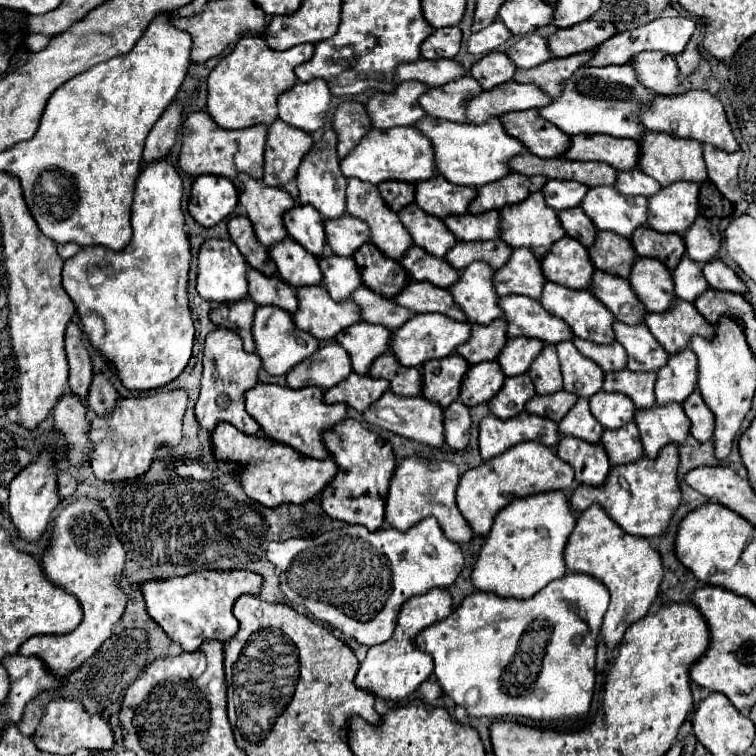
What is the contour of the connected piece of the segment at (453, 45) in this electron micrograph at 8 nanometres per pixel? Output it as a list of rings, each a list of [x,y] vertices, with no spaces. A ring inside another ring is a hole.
[[[441,27],[435,29],[423,43],[421,43],[421,57],[423,59],[453,59],[461,47],[461,29],[455,27]]]

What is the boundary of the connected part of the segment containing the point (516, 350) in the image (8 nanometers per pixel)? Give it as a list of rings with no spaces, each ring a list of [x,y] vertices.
[[[513,337],[505,343],[503,351],[497,357],[497,363],[501,363],[501,369],[507,377],[523,375],[533,359],[539,355],[545,343],[531,337]]]

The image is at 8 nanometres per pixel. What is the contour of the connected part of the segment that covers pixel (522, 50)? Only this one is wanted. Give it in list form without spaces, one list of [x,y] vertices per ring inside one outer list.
[[[531,33],[531,35],[525,35],[519,41],[515,41],[509,47],[507,57],[515,63],[515,67],[531,69],[531,67],[537,67],[539,63],[545,63],[547,59],[551,59],[551,53],[547,47],[547,39]]]

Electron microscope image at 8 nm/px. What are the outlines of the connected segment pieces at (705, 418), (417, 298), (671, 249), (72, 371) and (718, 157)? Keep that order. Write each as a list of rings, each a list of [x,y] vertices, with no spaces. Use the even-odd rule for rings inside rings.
[[[699,391],[691,393],[687,401],[683,401],[683,409],[691,421],[691,435],[699,441],[705,443],[713,437],[713,413],[709,407],[703,403]]]
[[[411,281],[401,295],[395,297],[395,303],[413,313],[441,313],[457,321],[467,321],[447,289],[439,289],[425,281]]]
[[[643,225],[631,235],[631,243],[637,255],[655,257],[667,269],[675,269],[679,259],[685,255],[685,243],[681,235],[659,235],[659,231],[651,231],[651,227]]]
[[[75,323],[67,325],[65,351],[67,351],[67,361],[69,361],[69,389],[75,391],[75,395],[79,395],[81,399],[85,399],[91,379],[93,379],[93,369],[91,369],[87,349],[83,347],[81,331]]]
[[[707,143],[703,145],[703,159],[707,165],[709,179],[723,193],[723,197],[727,197],[731,203],[737,203],[741,199],[737,191],[737,185],[739,185],[737,173],[739,173],[741,157],[743,157],[743,151],[727,153],[713,145],[707,145]]]

